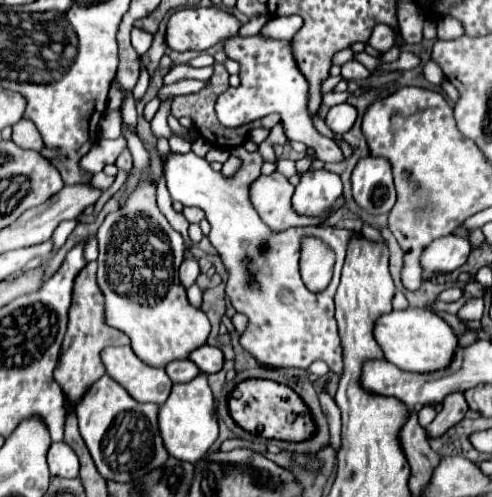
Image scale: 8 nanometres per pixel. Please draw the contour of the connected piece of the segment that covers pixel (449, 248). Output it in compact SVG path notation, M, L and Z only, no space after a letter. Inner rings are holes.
M439 238L435 240L421 256L421 266L423 266L423 278L429 280L433 278L433 272L453 272L459 266L467 262L467 256L471 252L471 244L465 238Z

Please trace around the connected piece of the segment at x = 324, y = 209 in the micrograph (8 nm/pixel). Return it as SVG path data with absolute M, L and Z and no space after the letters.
M329 170L303 172L301 182L295 186L293 210L303 216L327 218L341 194L343 184L337 174Z

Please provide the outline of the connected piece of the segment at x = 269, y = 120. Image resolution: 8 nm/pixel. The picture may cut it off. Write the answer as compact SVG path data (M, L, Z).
M215 64L215 72L213 72L213 76L211 76L209 84L207 84L201 92L197 92L197 94L177 96L177 98L173 100L173 116L175 116L175 118L179 118L179 116L187 116L187 118L191 118L191 120L193 120L193 124L195 124L195 128L199 130L199 134L201 134L209 144L219 146L219 148L235 148L235 146L241 146L241 144L245 142L247 132L249 132L253 126L255 126L255 128L257 128L257 126L273 128L273 124L277 124L277 122L279 122L279 116L277 116L277 114L271 114L271 116L265 116L265 118L261 118L261 120L257 120L257 122L245 124L245 126L241 126L241 128L227 128L227 126L219 124L219 120L217 120L217 116L215 116L213 106L215 106L217 96L219 96L221 92L225 92L227 88L229 88L229 72L225 70L225 66L223 66L223 64Z

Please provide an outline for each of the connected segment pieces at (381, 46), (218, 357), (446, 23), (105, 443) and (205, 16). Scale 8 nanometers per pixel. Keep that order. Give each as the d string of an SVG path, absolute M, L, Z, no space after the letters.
M379 24L379 26L373 30L371 38L369 38L369 44L371 44L377 52L387 52L389 48L395 46L395 42L397 42L397 30L393 30L393 28L387 26L387 24Z
M205 344L203 348L197 348L197 352L191 352L189 356L205 374L215 374L223 368L223 352L215 346Z
M439 20L437 22L437 38L453 40L463 34L463 26L457 20Z
M107 374L89 388L87 396L77 404L75 414L79 418L79 430L93 456L93 462L99 474L107 480L139 480L169 460L169 452L159 432L159 404L141 404L133 400L131 394Z
M183 8L171 14L165 34L169 50L203 52L227 36L235 36L239 22L225 10L211 8Z

